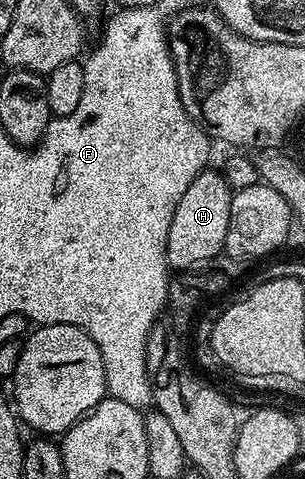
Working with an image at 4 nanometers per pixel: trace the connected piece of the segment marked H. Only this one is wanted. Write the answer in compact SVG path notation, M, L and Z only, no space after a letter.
M207 170L199 174L192 181L192 186L188 186L188 190L184 190L184 198L180 198L180 206L176 206L176 214L172 214L172 226L168 226L168 242L166 243L166 262L171 269L177 270L177 268L190 268L186 270L194 270L197 264L206 264L213 256L222 256L226 239L228 238L228 218L232 214L232 189L229 182L226 180L225 175L221 171L213 172L213 170Z

